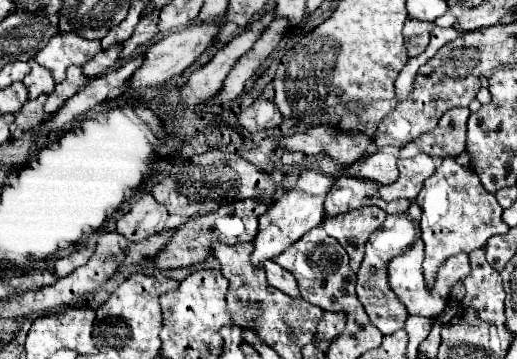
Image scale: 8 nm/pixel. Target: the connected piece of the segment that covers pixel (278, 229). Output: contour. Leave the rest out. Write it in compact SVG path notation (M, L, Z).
M304 171L298 179L298 183L284 191L282 197L270 205L270 209L260 217L260 225L258 225L258 235L254 239L254 251L250 255L250 261L254 267L258 267L260 263L278 257L284 249L288 249L290 245L294 245L304 233L308 233L310 229L318 227L322 223L322 215L324 215L324 197L330 189L334 181L328 179L324 173L316 173L316 171Z

